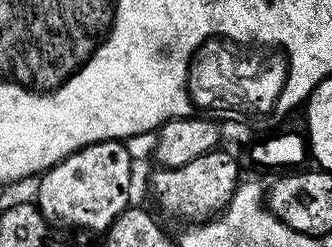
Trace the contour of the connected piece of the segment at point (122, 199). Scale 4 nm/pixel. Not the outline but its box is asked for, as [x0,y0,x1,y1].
[35,140,133,228]

